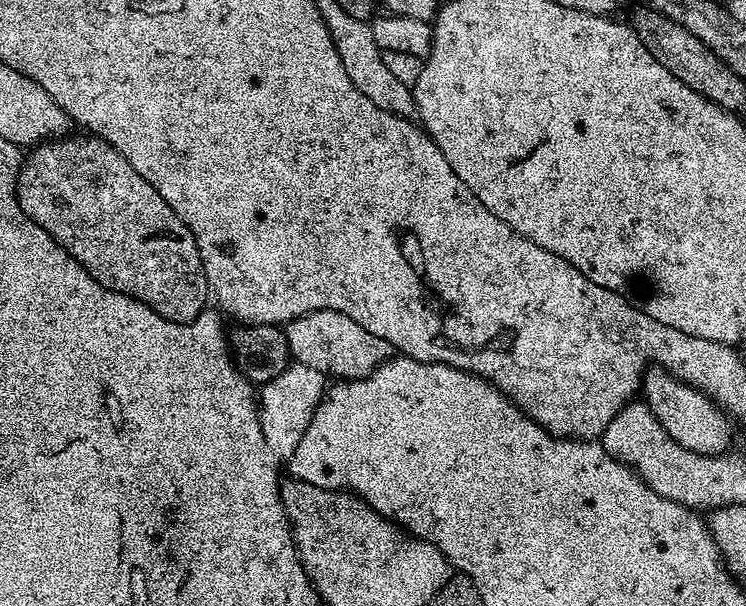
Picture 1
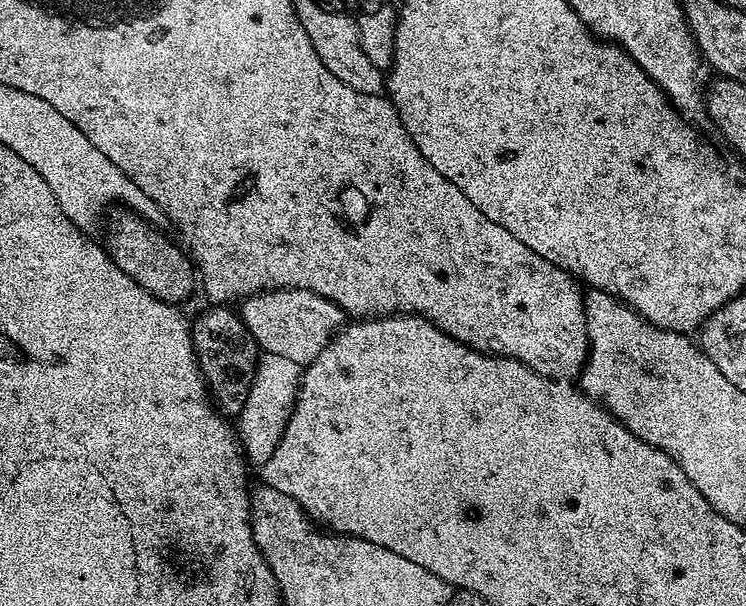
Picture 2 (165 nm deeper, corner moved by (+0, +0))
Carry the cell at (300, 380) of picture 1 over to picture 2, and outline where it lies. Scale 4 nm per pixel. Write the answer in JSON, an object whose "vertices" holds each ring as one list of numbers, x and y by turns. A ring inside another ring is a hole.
{"vertices":[[266,352,257,359,254,382,250,382,250,394,246,394,246,402,238,417,238,439,249,465,262,466,270,462,270,454,278,450,278,442,296,405,296,395,300,393,301,375,302,365,290,362,290,358]]}

